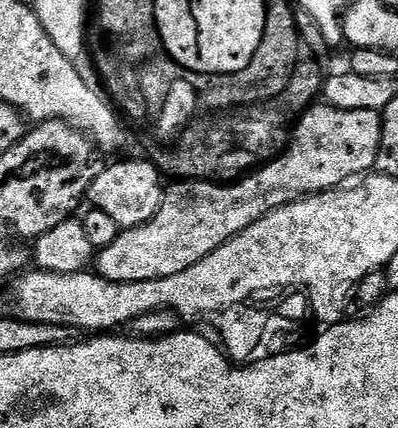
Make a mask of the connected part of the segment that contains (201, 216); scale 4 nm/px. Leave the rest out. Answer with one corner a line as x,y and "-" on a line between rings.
315,104
297,119
297,124
283,153
233,184
179,181
178,186
171,190
169,187
163,193
162,206
152,220
131,230
122,230
116,240
108,244
108,248
97,251
98,275
110,282
147,282
164,276
176,276
176,272
184,272
192,268
192,264
204,260
204,256
216,252
216,248
232,240
232,236
244,232
244,228
260,220
268,211
286,206
298,198
307,198
310,194
339,189
374,170
382,135
382,115
379,111
341,110
335,106

